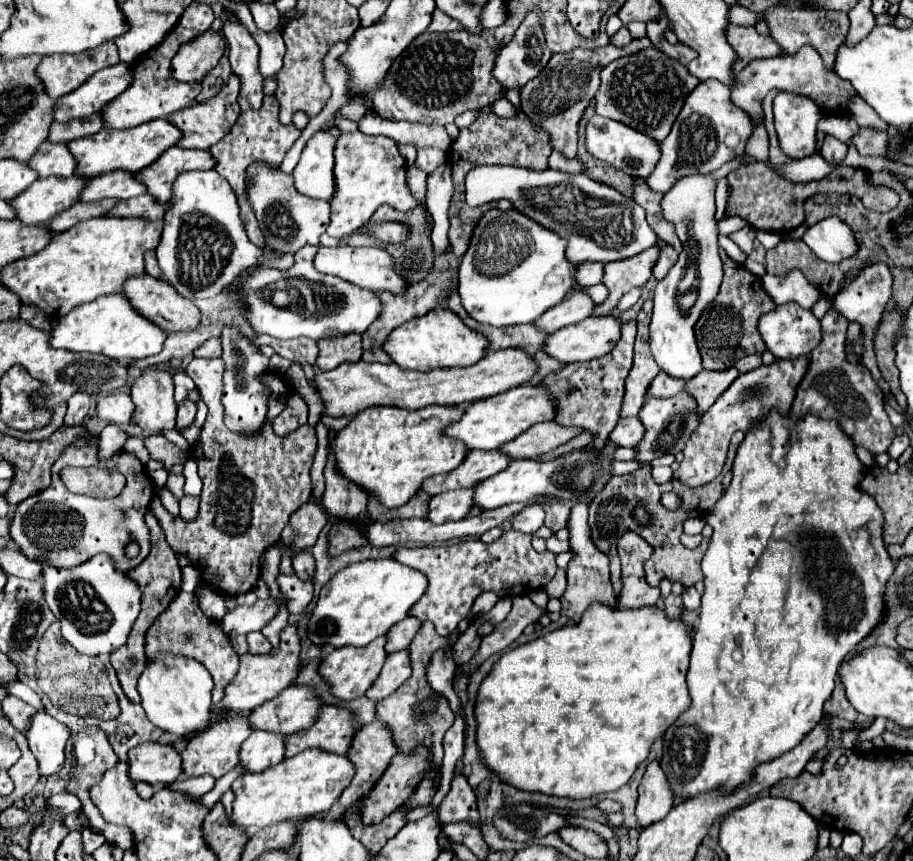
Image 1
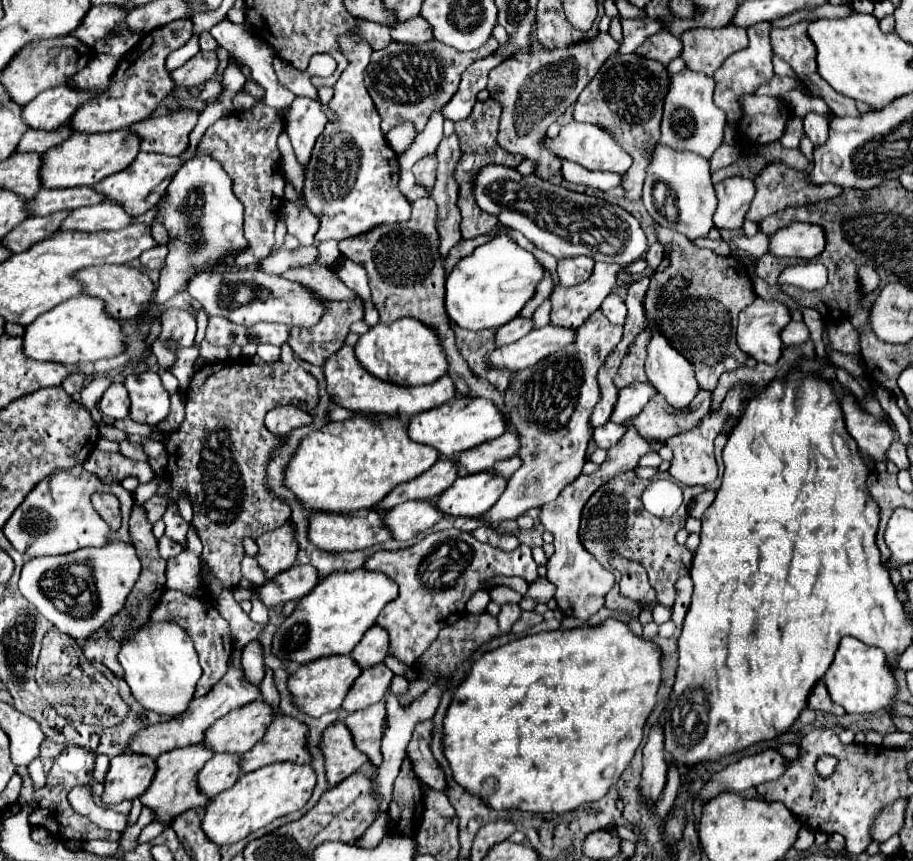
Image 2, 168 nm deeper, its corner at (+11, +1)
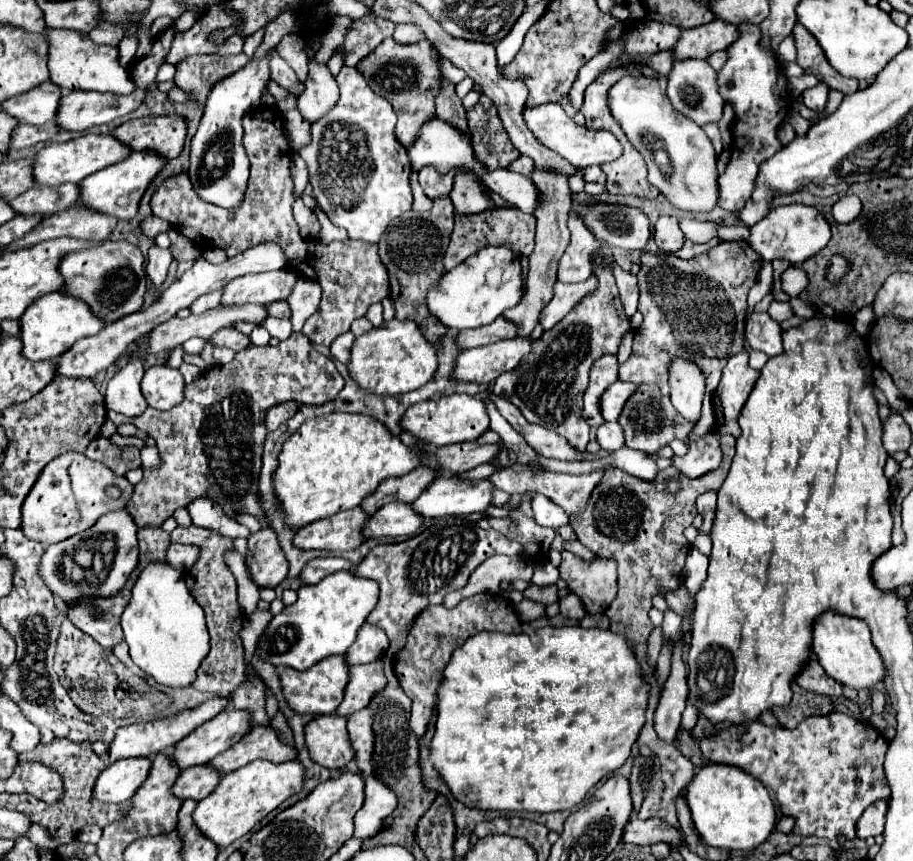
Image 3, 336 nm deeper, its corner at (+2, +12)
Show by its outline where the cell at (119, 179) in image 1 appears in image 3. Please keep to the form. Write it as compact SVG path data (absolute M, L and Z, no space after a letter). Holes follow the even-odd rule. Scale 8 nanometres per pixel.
M64 183L64 187L40 187L34 185L24 195L12 199L10 207L18 215L42 215L50 217L72 207L78 199L78 185Z

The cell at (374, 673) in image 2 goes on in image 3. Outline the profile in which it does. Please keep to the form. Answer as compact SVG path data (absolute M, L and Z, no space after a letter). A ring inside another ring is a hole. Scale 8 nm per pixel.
M380 659L374 663L368 663L368 665L350 667L348 685L344 689L344 699L338 705L336 715L348 717L348 715L364 709L368 705L368 699L372 699L372 695L376 691L380 691L380 687L384 683L386 683L386 679L384 679Z

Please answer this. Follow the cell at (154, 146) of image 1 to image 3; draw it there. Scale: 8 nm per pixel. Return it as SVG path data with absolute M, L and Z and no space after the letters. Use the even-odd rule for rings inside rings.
M82 135L82 137L66 141L66 143L46 145L34 159L32 175L38 185L46 185L46 187L58 187L62 183L76 183L78 185L88 175L126 159L128 153L130 153L128 147L122 147L122 143L112 139L110 135Z

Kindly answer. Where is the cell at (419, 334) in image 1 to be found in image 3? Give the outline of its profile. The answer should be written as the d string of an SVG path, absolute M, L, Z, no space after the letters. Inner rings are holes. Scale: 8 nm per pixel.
M392 319L378 329L356 337L350 349L348 373L360 389L376 395L404 395L426 385L438 367L434 347L416 331L416 323L400 323Z

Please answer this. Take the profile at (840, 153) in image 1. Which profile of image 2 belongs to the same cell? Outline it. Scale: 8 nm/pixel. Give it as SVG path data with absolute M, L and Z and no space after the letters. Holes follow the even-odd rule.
M807 114L805 120L805 136L809 136L809 140L813 142L813 146L823 146L827 142L829 136L829 124L823 116L819 114Z

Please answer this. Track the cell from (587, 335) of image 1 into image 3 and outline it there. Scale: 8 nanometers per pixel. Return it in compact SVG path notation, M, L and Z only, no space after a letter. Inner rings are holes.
M508 339L462 351L452 369L452 379L460 383L486 383L492 385L498 375L510 371L530 351L530 339Z

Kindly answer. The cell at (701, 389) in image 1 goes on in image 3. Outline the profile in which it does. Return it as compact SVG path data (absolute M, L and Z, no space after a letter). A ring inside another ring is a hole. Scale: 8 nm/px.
M638 385L638 389L628 397L628 403L624 405L618 423L624 429L624 439L630 449L642 451L646 455L656 455L662 447L670 445L674 439L686 439L688 433L692 431L692 423L688 423L670 403L668 397L660 393L658 387L648 387L648 385Z

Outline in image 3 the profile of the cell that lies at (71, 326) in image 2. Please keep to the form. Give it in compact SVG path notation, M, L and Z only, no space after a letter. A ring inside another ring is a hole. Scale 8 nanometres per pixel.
M60 291L48 293L36 301L32 301L20 317L20 339L22 339L22 355L30 361L46 361L56 359L76 343L78 339L96 335L104 327L104 321L92 317L84 301L72 299Z

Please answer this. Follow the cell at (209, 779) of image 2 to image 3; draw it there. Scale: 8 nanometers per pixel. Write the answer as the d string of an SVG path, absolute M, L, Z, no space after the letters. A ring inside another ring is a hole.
M208 765L190 767L190 769L184 769L174 781L172 795L178 797L180 801L186 801L186 799L202 801L212 793L212 787L216 787L218 781L220 781L220 775L216 775L216 771L208 771Z

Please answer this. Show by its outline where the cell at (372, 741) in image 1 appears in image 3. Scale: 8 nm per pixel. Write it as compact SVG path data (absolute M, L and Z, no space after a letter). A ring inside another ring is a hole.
M336 713L314 717L304 727L304 733L306 747L314 763L328 769L342 769L354 759L354 751L348 745L346 717Z

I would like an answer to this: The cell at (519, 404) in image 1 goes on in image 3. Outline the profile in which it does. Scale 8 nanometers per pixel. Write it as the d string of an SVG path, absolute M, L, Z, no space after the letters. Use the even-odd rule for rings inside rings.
M448 395L440 397L438 401L422 401L412 407L402 415L400 419L400 429L412 433L416 439L442 447L442 445L452 445L452 443L464 443L464 441L476 441L490 425L486 407L480 399L474 399L472 395Z

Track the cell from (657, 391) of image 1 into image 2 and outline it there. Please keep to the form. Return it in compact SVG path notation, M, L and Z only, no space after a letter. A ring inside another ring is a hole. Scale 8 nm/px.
M635 382L627 388L619 390L619 400L615 404L615 410L611 414L613 422L627 422L629 418L635 418L639 414L639 410L643 410L643 406L657 394L655 386L651 386L651 382Z

